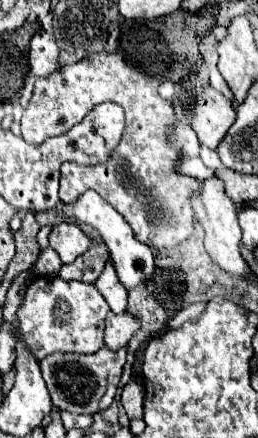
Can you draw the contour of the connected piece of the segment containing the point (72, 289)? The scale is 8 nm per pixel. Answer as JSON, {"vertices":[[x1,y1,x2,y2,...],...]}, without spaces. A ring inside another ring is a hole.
{"vertices":[[38,276,24,296,24,308,20,308,20,332,24,332,24,340,32,344,32,352,36,352,36,360,52,352,80,352,92,354,104,346,104,318,110,312,108,302,100,292,84,282,64,282,58,276]]}

